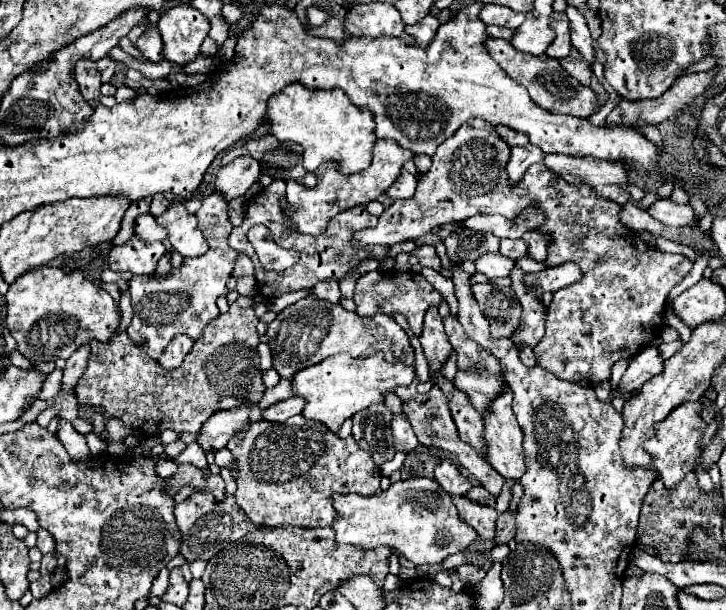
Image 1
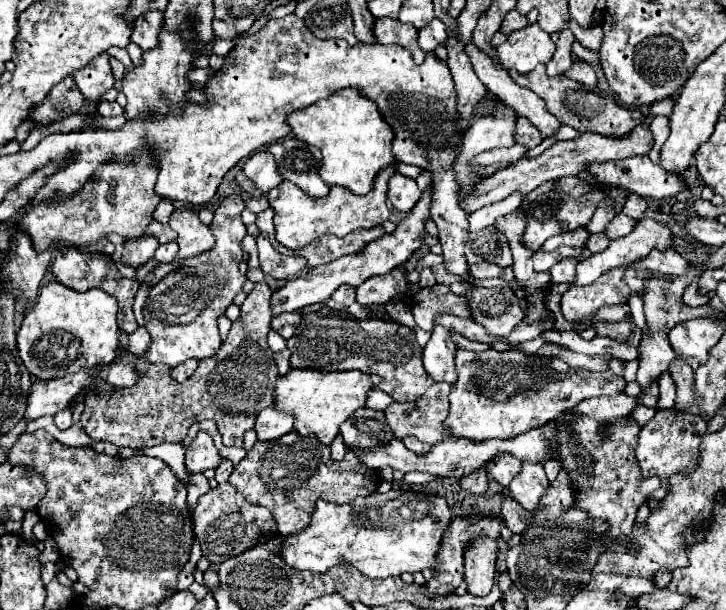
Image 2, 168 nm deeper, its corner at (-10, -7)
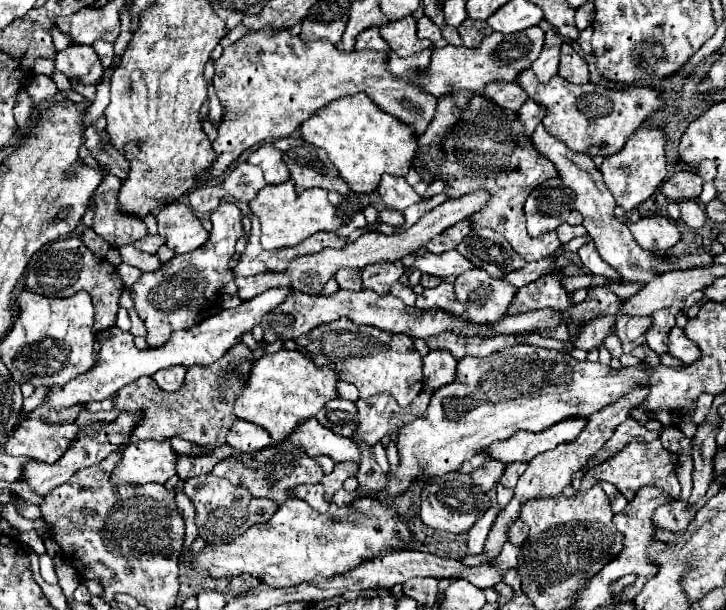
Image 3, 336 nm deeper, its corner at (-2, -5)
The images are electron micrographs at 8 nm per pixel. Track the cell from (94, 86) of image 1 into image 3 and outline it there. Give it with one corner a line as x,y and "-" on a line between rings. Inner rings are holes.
71,45
58,52
55,68
82,85
94,85
104,75
104,67
91,45

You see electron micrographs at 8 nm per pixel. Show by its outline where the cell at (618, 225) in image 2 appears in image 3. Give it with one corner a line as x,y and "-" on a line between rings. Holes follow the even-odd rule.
560,177
548,179
532,189
524,203
524,213
528,221
528,235
540,237
554,231
558,225
582,225
580,213
574,207
574,193
560,181

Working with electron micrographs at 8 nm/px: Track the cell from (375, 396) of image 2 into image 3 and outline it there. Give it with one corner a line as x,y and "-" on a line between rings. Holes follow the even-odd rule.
340,381
340,383
338,383
338,391
340,391
340,397
342,397
342,399
348,399
348,401
352,401
352,403
360,399
358,389
352,387
352,385
346,383
346,381

